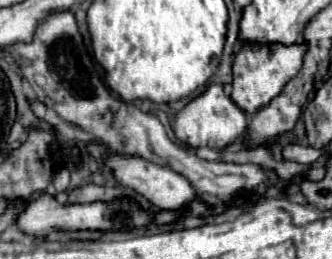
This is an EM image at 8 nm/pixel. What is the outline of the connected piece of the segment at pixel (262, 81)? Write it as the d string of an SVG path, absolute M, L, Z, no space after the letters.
M244 44L238 54L234 56L234 82L232 82L232 92L230 98L244 110L246 114L252 114L266 106L276 94L282 92L286 82L290 82L300 66L302 66L302 56L306 52L304 44L294 44L294 46L282 46L282 44L270 44L270 46L248 46Z

